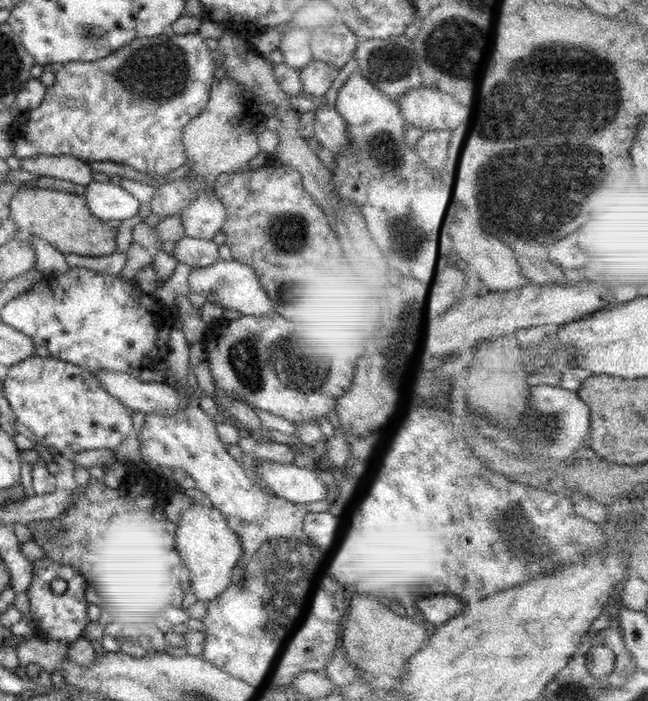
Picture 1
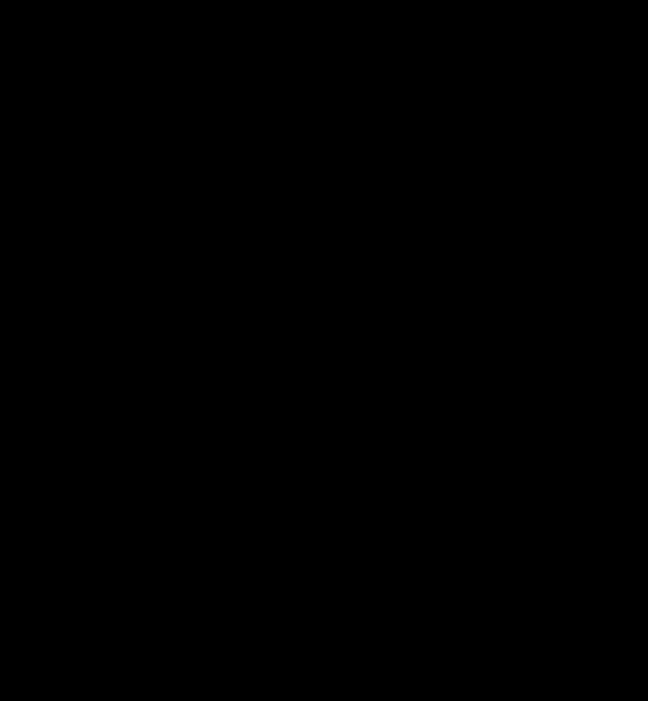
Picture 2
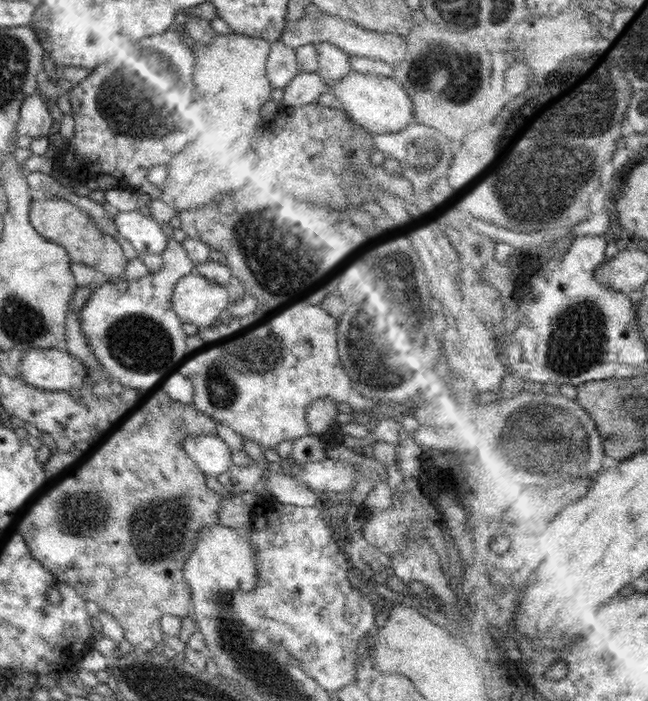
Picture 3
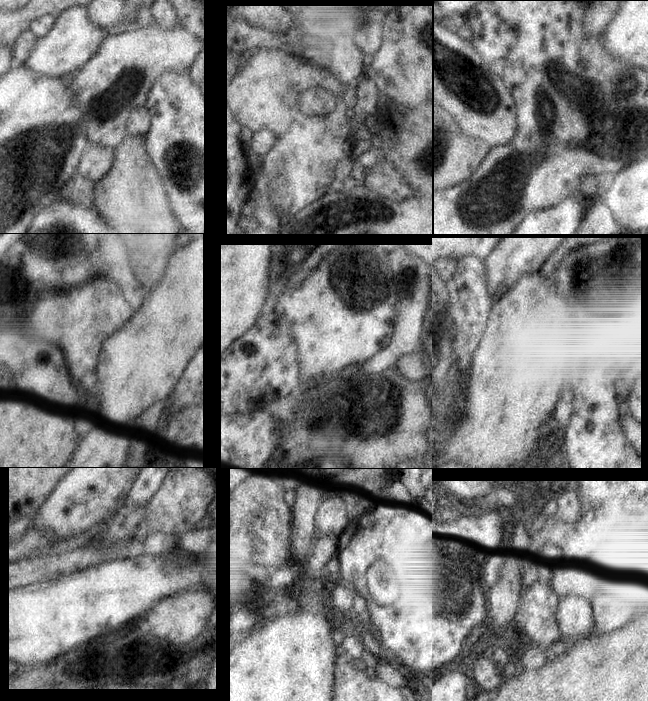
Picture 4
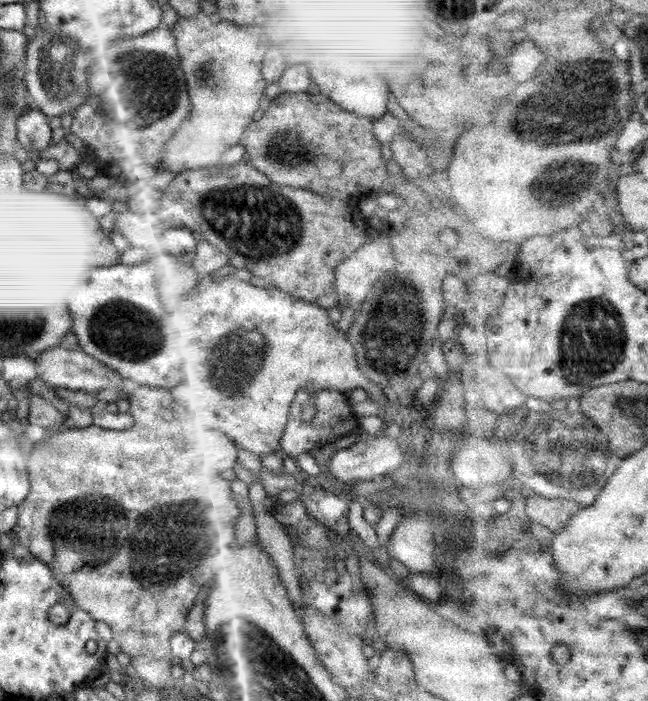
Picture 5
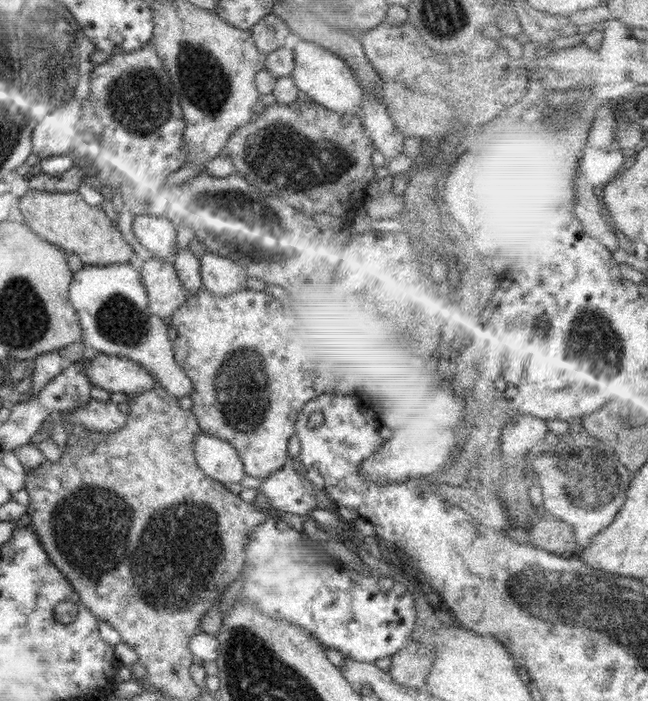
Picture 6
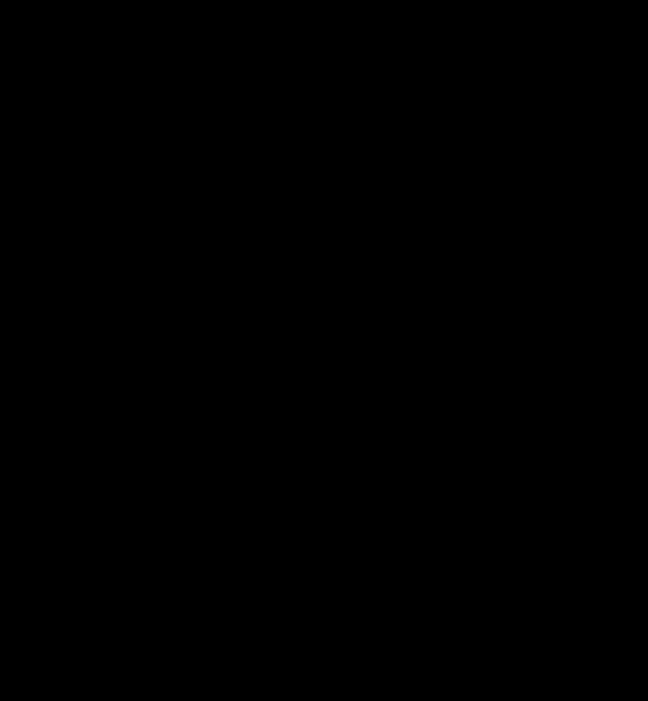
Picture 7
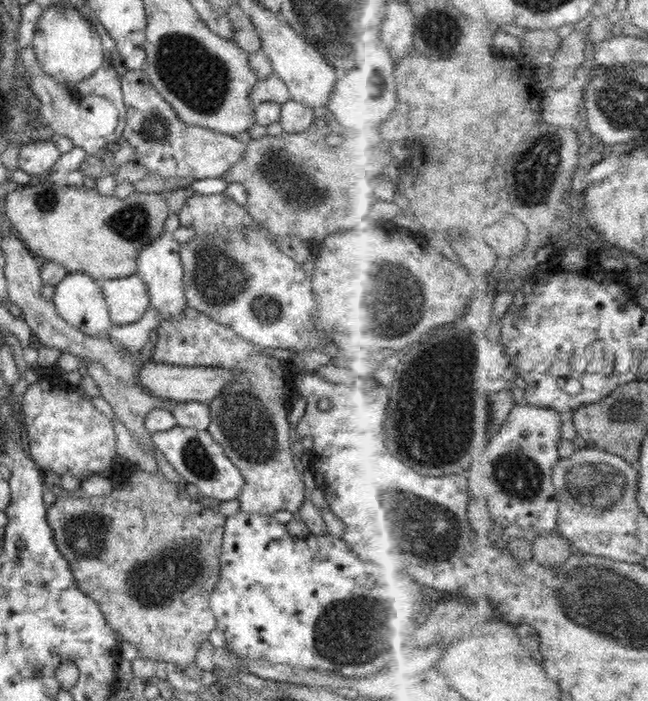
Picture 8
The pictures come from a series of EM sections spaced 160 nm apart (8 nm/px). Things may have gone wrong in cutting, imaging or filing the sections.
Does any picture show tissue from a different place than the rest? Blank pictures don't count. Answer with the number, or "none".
4

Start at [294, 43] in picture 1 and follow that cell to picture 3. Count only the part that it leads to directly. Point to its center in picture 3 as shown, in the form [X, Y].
[281, 66]

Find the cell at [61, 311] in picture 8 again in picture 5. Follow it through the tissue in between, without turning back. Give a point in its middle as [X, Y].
[114, 313]

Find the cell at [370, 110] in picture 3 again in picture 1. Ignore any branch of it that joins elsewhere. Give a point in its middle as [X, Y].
[432, 111]

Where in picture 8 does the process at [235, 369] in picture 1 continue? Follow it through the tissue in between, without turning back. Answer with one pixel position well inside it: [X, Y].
[248, 421]

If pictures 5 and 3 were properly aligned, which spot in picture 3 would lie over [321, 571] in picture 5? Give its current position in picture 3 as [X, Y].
[323, 579]

